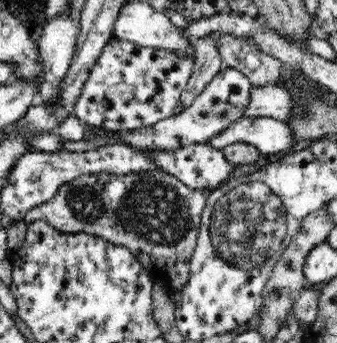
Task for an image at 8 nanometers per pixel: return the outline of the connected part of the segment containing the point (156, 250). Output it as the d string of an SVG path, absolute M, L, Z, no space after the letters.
M161 169L128 174L88 173L60 185L51 199L32 208L23 220L26 223L47 220L58 231L92 233L114 244L125 246L151 275L154 283L160 283L171 294L176 294L182 292L189 279L189 260L199 237L206 199L201 189L190 188Z

